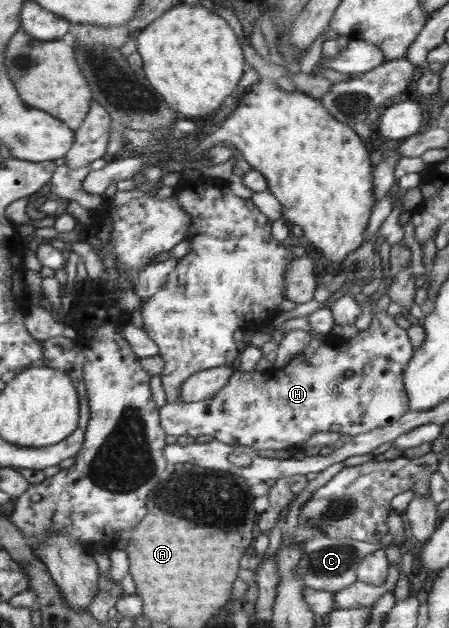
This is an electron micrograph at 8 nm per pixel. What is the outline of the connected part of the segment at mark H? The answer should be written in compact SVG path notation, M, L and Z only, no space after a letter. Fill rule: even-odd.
M381 309L373 315L369 327L359 330L355 337L341 339L332 345L323 343L317 349L308 346L270 378L255 369L243 371L235 368L230 383L207 400L160 404L162 428L175 437L211 435L217 441L252 447L259 452L262 449L287 449L291 445L299 445L315 432L331 431L339 435L358 436L371 429L388 426L409 411L410 397L406 391L405 373L414 352L407 330L387 315L385 309Z

